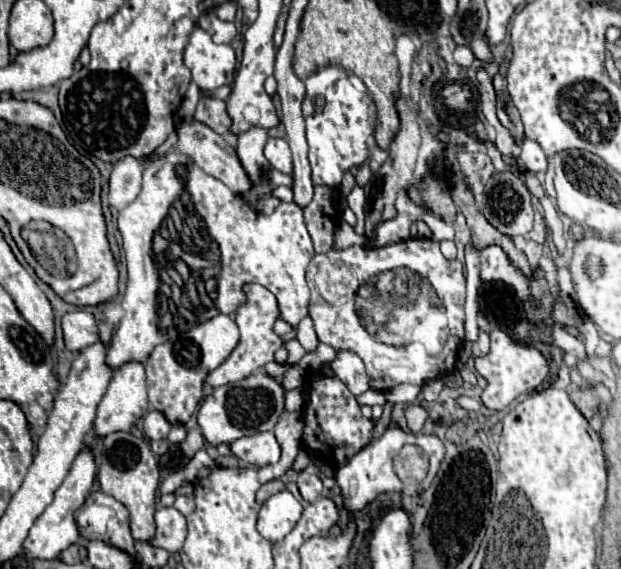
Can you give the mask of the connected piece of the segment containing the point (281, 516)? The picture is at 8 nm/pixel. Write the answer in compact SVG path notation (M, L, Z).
M282 490L262 504L258 514L258 532L268 542L278 542L278 538L284 538L296 526L300 514L302 504L288 490Z

